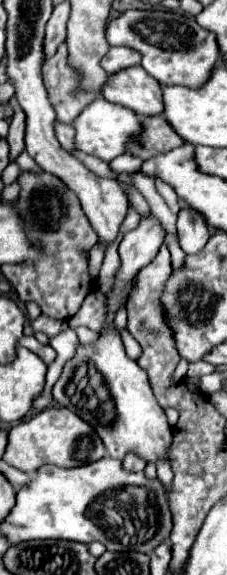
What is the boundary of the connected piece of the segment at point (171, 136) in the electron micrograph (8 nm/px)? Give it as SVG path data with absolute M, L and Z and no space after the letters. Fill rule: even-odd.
M159 114L159 116L143 118L143 136L139 136L139 140L131 140L131 144L127 146L127 152L143 160L149 160L151 156L169 152L183 144L185 140Z

